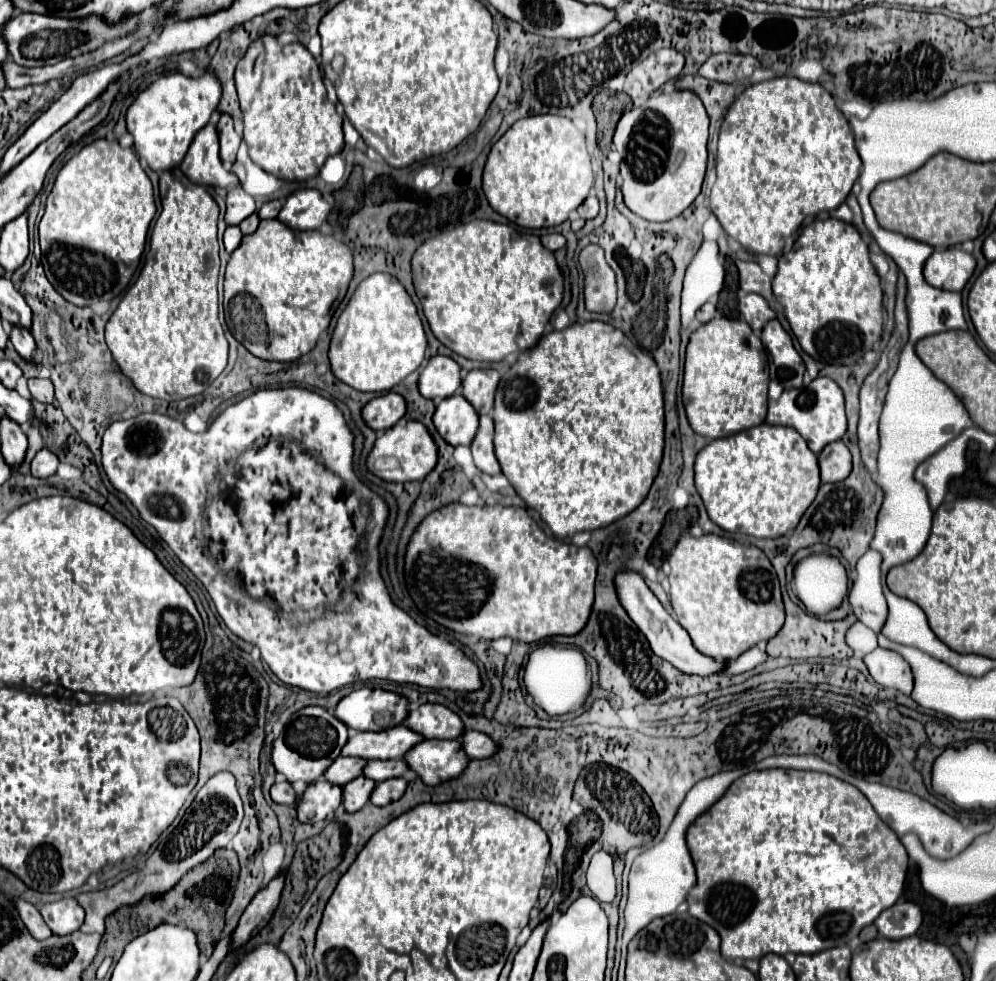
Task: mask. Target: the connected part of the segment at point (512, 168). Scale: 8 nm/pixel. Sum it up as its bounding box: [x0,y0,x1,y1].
[482,114,594,230]

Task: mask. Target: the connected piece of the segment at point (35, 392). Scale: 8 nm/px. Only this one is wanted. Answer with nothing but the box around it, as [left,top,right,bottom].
[28,378,54,404]

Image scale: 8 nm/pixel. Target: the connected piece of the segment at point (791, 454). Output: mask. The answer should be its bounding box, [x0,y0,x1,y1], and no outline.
[696,424,820,538]

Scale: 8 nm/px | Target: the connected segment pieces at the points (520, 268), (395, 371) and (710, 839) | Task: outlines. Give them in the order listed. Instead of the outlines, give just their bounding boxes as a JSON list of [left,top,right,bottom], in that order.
[[412,220,564,362],[328,274,428,392],[688,770,908,960]]

